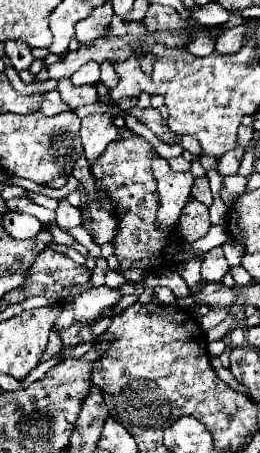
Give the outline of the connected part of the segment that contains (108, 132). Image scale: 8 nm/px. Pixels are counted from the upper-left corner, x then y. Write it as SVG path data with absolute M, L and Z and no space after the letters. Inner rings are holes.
M95 113L87 115L81 121L81 139L89 165L101 157L101 153L107 149L109 143L121 139L125 131L131 131L127 127L115 127L113 119L115 117L109 113Z

